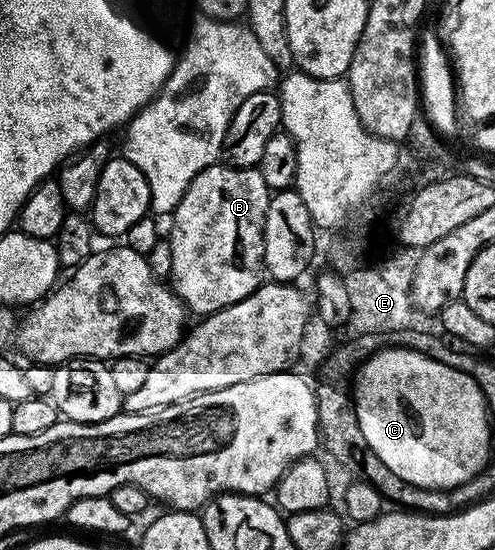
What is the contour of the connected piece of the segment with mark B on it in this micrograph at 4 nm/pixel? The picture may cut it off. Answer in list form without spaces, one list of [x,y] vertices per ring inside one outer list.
[[[215,164],[197,174],[188,192],[172,215],[168,241],[172,248],[172,289],[181,298],[191,315],[205,316],[228,308],[253,294],[264,281],[262,264],[262,233],[266,223],[272,191],[264,184],[257,168],[239,168],[229,164]]]

